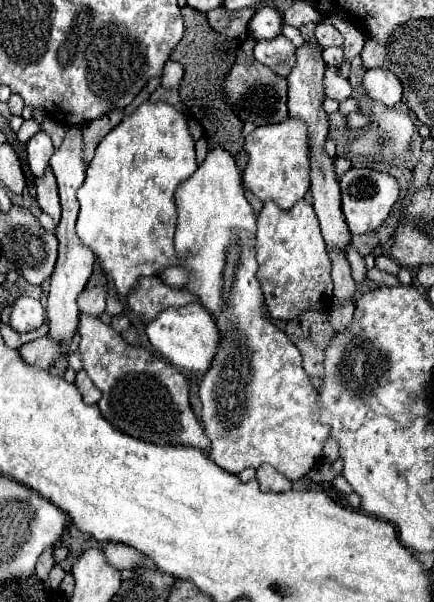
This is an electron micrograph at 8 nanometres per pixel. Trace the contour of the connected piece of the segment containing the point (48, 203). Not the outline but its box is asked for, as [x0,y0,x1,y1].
[35,167,61,225]

